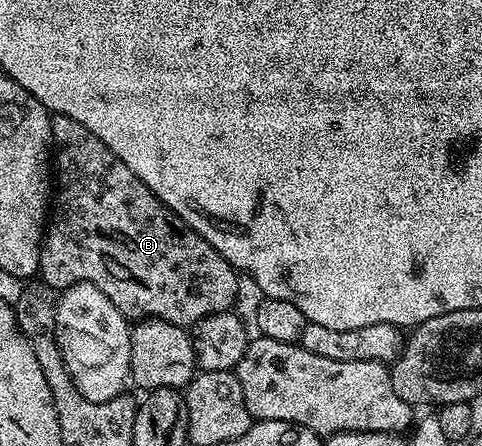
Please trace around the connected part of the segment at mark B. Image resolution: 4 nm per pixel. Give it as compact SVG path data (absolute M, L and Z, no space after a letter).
M55 115L51 118L51 139L53 165L57 170L57 188L53 193L53 204L49 209L49 224L45 229L43 250L39 256L38 276L42 284L50 285L56 291L62 291L77 283L93 283L93 287L100 289L128 319L168 321L184 327L193 327L201 319L214 313L228 312L234 306L231 304L234 303L235 296L239 293L239 280L241 280L236 269L200 233L193 231L193 227L189 227L185 219L181 219L170 207L161 203L161 199L157 199L157 195L153 195L153 191L149 191L149 187L145 187L145 183L141 183L141 179L137 179L137 175L133 175L133 171L129 171L129 167L125 167L125 163L121 163L121 159L117 159L117 155L113 155L113 151L109 151L109 147L105 147L101 139L97 139L97 135L93 135L93 131L89 131L73 119Z

